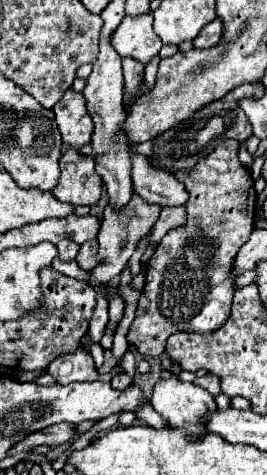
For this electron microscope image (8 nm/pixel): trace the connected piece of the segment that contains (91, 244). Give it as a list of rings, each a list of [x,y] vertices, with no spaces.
[[[90,239],[90,241],[80,245],[80,253],[76,257],[76,263],[84,271],[88,271],[88,269],[92,269],[92,265],[96,265],[96,249],[98,249],[98,241],[96,239]]]

